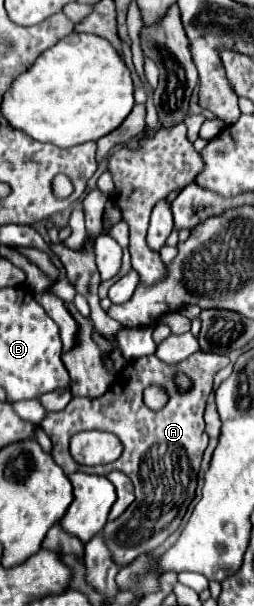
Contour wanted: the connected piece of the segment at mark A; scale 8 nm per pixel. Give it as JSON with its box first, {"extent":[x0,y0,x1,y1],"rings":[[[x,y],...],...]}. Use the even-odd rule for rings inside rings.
{"extent":[40,351,228,565],"rings":[[[196,351],[188,359],[174,365],[160,361],[154,355],[140,357],[124,365],[104,397],[74,397],[66,409],[58,413],[48,413],[48,417],[40,423],[54,443],[52,457],[66,475],[74,471],[88,471],[106,476],[111,470],[118,469],[132,479],[136,487],[134,503],[116,521],[108,521],[102,531],[118,565],[130,565],[136,557],[154,551],[180,527],[186,507],[194,499],[200,461],[208,445],[208,435],[204,431],[206,399],[212,391],[214,375],[228,363],[228,357],[202,351]],[[178,371],[192,373],[194,381],[194,387],[184,397],[180,397],[180,393],[172,389],[174,383],[170,383],[170,377]],[[148,385],[168,387],[168,403],[160,411],[148,409],[142,401],[142,393]],[[88,429],[112,431],[114,435],[118,435],[124,443],[122,457],[118,457],[114,463],[98,467],[78,465],[68,451],[68,441],[74,433]]]}

